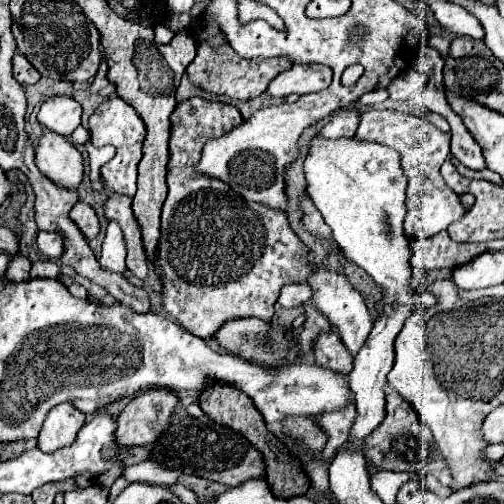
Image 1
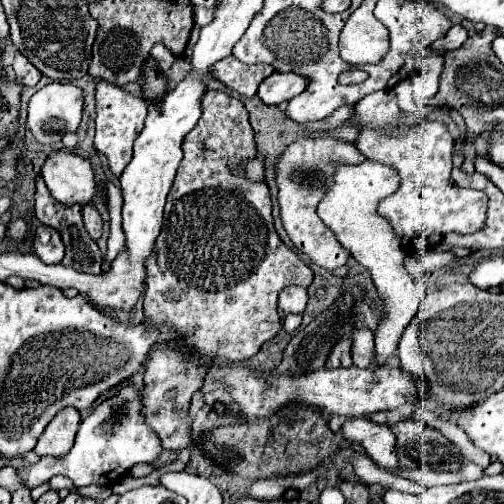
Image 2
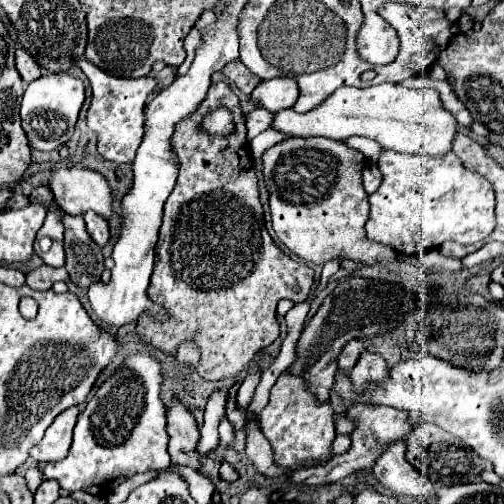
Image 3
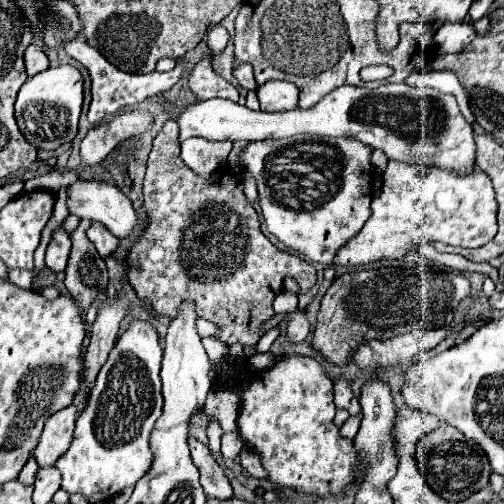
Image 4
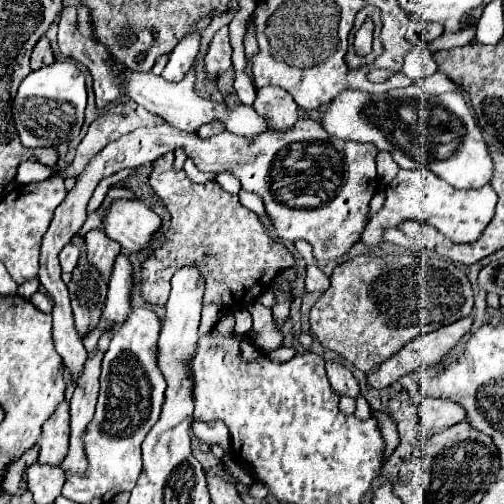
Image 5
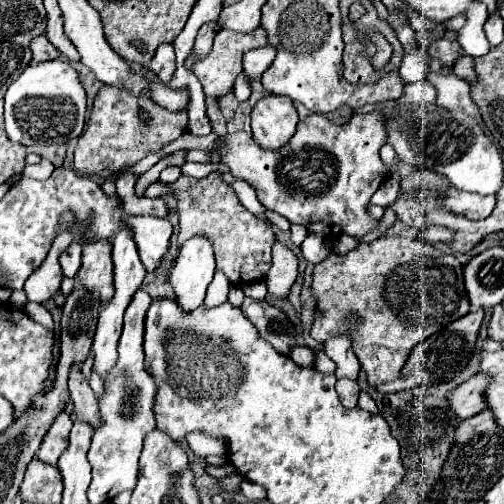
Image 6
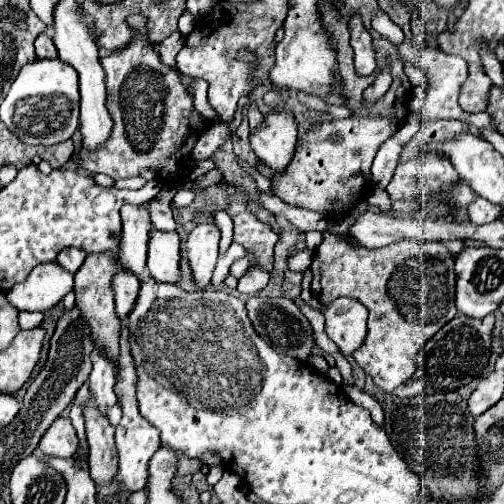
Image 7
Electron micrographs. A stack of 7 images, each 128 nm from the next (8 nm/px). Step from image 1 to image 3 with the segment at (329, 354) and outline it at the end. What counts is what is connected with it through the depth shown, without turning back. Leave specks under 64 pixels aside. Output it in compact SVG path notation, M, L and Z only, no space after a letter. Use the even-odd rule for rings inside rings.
M352 340L344 346L344 350L338 356L338 366L340 370L350 370L352 366L356 366L356 360L360 358L360 352L366 350L366 342L364 340Z

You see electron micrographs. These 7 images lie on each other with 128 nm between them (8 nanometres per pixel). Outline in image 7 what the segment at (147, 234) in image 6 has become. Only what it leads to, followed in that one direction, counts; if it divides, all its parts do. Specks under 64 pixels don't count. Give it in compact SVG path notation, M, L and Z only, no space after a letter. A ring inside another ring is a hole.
M152 230L148 242L148 270L156 282L180 280L180 238L176 232Z

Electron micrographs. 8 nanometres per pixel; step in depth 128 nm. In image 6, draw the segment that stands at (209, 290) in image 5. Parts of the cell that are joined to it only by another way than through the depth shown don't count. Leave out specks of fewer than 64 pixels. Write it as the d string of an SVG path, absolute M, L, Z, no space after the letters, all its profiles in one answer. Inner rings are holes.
M212 172L202 180L180 176L170 186L174 190L174 196L178 198L178 212L180 212L178 242L180 244L196 234L206 234L214 246L216 266L228 276L232 284L242 286L266 278L272 266L272 246L276 242L270 222L248 212L240 204L232 186L222 180L220 172Z

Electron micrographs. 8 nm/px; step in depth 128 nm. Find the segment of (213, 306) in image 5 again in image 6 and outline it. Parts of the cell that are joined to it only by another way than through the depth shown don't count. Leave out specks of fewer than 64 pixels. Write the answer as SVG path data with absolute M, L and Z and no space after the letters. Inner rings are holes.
M219 270L215 271L212 282L207 288L204 304L206 306L218 306L222 302L228 301L230 282Z

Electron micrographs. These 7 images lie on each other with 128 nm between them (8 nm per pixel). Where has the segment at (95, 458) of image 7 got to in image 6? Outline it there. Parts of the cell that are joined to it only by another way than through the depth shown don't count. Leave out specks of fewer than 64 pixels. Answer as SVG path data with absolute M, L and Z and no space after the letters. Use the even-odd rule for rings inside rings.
M72 366L72 370L70 370L68 388L70 388L70 398L74 402L76 420L86 420L86 424L90 424L96 430L100 424L100 406L98 406L98 400L96 400L92 388L88 386L80 368L76 368L76 366Z

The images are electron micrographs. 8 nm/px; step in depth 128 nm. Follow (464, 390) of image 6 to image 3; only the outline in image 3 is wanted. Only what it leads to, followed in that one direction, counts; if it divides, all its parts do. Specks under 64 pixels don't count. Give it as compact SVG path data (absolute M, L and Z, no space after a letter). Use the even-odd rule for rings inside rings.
M348 408L346 418L354 424L354 432L350 434L350 438L352 438L350 450L334 456L326 466L302 468L300 472L294 472L290 476L292 482L296 482L296 484L304 482L304 484L312 484L312 486L332 484L332 482L338 482L338 480L350 476L358 468L372 468L372 464L376 462L376 456L380 456L380 448L384 448L384 444L390 444L392 440L406 440L408 432L412 432L412 428L418 426L418 424L410 422L410 416L406 412L400 412L394 408Z

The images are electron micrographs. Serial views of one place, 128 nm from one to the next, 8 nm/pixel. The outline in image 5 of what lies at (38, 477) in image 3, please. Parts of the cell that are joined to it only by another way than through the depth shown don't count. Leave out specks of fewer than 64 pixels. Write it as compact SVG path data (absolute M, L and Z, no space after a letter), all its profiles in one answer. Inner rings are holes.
M34 444L32 448L28 448L28 452L24 452L24 456L20 460L14 460L6 472L4 472L4 480L2 480L2 494L12 494L12 496L18 496L18 494L24 494L26 488L26 468L30 464L34 464L38 458L38 446Z

